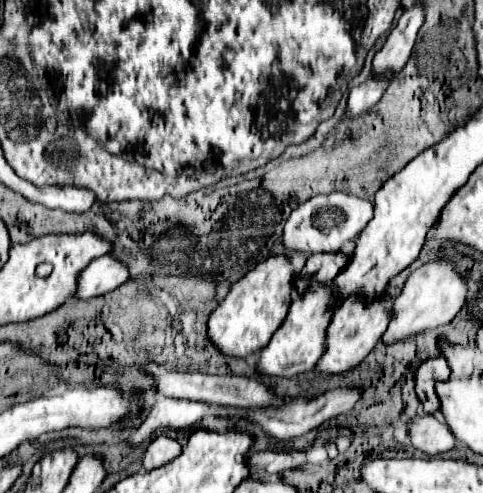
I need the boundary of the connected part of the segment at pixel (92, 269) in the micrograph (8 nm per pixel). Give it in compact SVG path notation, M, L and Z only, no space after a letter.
M111 255L93 259L77 277L77 293L75 299L91 299L105 295L125 283L129 279L129 271L125 265Z

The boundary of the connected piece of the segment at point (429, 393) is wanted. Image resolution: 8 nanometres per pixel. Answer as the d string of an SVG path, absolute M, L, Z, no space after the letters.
M443 357L429 359L425 361L415 375L415 391L419 401L423 403L423 409L427 413L435 413L441 405L437 393L435 393L435 383L437 381L447 381L451 375L451 369Z

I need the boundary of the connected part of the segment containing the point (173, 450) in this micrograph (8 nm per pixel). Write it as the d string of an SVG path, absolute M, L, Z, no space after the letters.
M157 437L149 443L147 451L145 451L145 457L143 457L143 467L147 471L153 471L157 467L163 467L167 465L169 461L173 461L177 455L181 455L181 445L171 439L171 437Z

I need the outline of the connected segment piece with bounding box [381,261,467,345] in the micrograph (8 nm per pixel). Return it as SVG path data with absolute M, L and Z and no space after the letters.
M449 261L425 263L423 267L411 273L401 295L395 299L391 307L391 321L381 341L385 345L391 345L393 341L403 341L417 333L437 329L437 327L451 323L455 315L461 311L461 307L465 305L465 297L467 297L465 279L459 273L455 273L453 263Z

